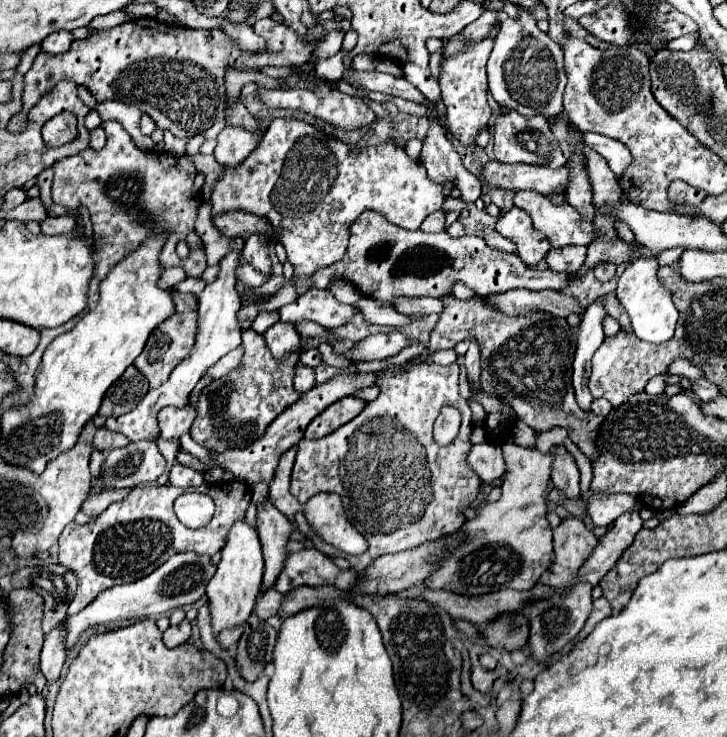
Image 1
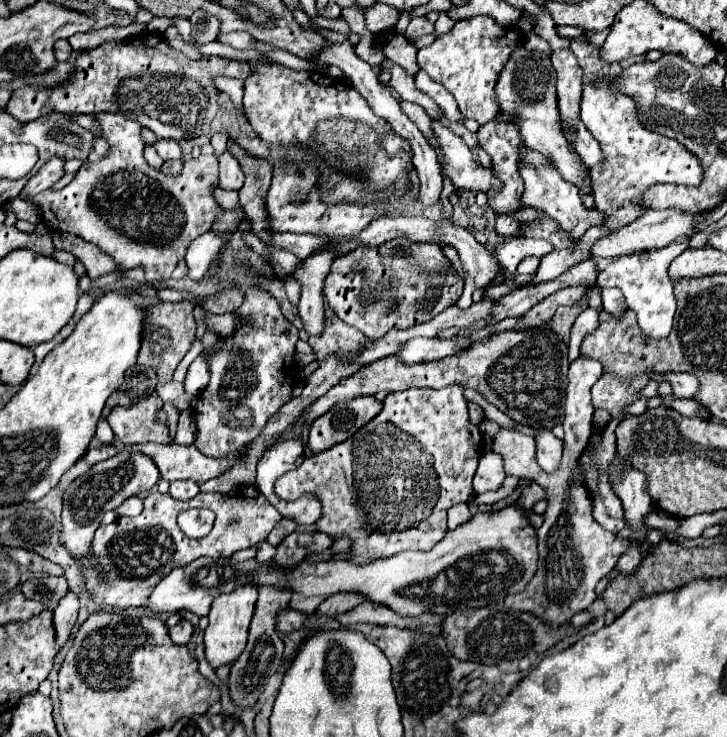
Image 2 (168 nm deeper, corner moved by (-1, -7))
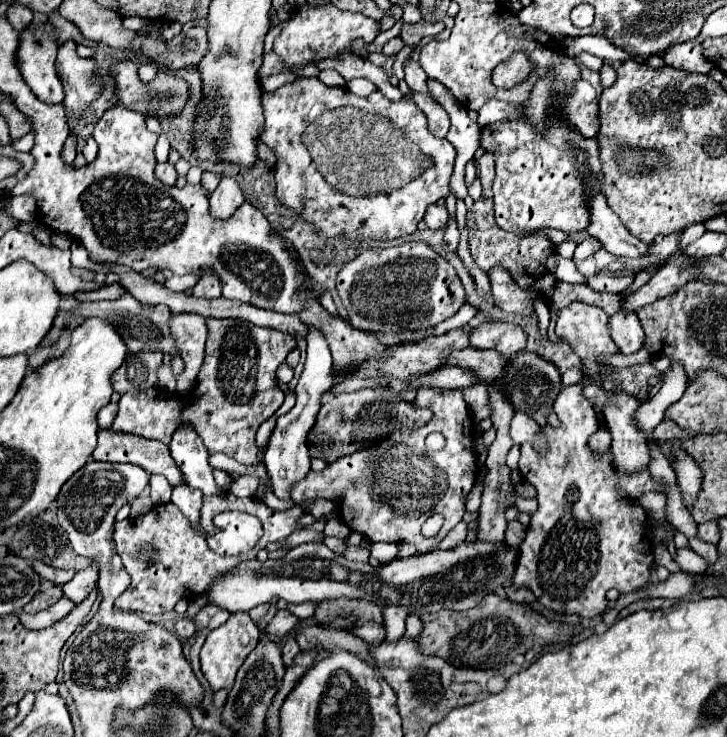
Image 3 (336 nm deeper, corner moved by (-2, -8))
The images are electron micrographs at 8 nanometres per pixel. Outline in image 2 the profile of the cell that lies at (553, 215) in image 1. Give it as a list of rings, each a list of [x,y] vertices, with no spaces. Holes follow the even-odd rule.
[[[674,208],[664,210],[664,212],[646,210],[638,220],[634,220],[632,224],[620,228],[620,232],[616,232],[616,234],[612,234],[612,236],[600,238],[600,240],[592,246],[592,256],[618,258],[618,256],[626,256],[626,254],[636,254],[636,252],[652,250],[652,248],[662,248],[664,244],[670,244],[672,240],[676,240],[676,238],[680,238],[680,236],[684,236],[684,234],[686,234],[686,236],[692,236],[700,216],[702,216],[702,214],[676,212]]]

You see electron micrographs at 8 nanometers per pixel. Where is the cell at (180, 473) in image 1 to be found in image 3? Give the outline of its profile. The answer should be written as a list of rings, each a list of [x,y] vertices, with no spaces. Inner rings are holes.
[[[177,485],[173,487],[173,497],[171,501],[183,511],[183,515],[189,517],[199,517],[199,509],[201,509],[201,497],[203,493],[199,489],[193,489],[189,485]]]

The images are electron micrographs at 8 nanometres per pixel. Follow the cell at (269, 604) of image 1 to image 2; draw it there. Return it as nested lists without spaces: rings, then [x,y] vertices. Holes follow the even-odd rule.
[[[286,608],[286,610],[282,610],[282,612],[280,612],[280,616],[278,616],[276,620],[278,620],[278,630],[286,634],[286,632],[300,630],[300,628],[304,626],[304,622],[306,622],[306,614]]]

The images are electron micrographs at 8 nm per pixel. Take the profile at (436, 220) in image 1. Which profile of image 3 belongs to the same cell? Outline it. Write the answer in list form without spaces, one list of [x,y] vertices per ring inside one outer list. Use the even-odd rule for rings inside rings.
[[[501,265],[489,269],[487,277],[491,281],[491,291],[497,307],[513,315],[525,315],[527,311],[533,311],[529,295],[519,289],[519,285],[513,281],[513,277],[509,277],[509,273],[505,273],[505,269],[501,269]]]

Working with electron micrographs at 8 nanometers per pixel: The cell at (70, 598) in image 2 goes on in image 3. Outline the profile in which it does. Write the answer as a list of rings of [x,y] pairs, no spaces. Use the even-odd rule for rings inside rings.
[[[91,563],[89,569],[77,571],[75,577],[63,585],[63,593],[73,603],[81,603],[95,589],[95,583],[97,583],[97,565]]]

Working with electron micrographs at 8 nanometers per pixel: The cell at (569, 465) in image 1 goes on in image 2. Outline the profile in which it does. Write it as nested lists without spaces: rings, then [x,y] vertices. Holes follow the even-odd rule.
[[[540,428],[534,436],[536,440],[536,460],[544,472],[554,472],[562,460],[562,440],[552,434],[552,430]]]

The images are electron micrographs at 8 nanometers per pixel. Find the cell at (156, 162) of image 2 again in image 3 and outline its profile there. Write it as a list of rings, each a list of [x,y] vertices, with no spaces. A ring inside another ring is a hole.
[[[157,162],[155,166],[155,176],[165,185],[174,186],[177,180],[177,173],[174,165]]]

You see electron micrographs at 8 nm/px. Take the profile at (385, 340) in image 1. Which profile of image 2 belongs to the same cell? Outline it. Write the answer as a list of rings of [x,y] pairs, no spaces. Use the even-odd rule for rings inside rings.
[[[416,338],[410,344],[404,344],[396,356],[406,364],[420,364],[430,360],[442,360],[466,350],[456,342],[456,338]]]

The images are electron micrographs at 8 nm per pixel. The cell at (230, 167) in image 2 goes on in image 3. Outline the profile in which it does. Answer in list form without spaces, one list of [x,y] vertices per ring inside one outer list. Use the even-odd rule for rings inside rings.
[[[223,175],[219,187],[209,195],[209,205],[211,205],[211,213],[217,219],[227,219],[235,213],[235,209],[245,201],[245,195],[239,187],[239,183],[229,177]]]

